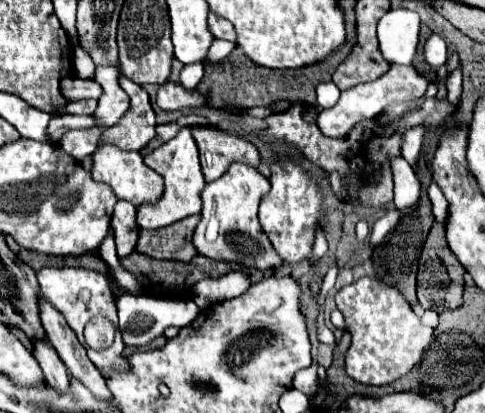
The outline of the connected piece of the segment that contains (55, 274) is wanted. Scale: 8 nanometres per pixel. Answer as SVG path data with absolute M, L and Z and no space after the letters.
M43 268L37 272L37 280L41 286L41 294L47 296L57 310L67 310L67 324L77 334L81 344L85 344L83 326L95 314L109 316L109 320L117 324L117 308L115 308L115 298L107 274L99 274L85 268Z

